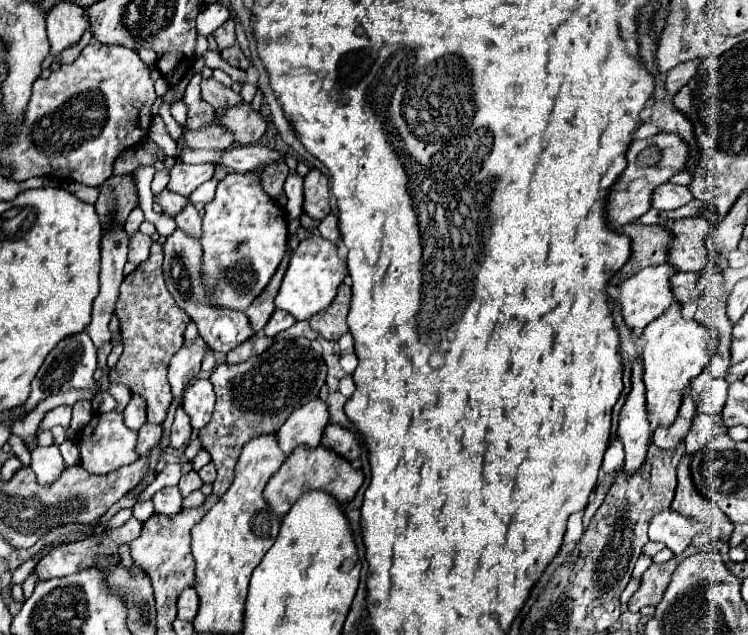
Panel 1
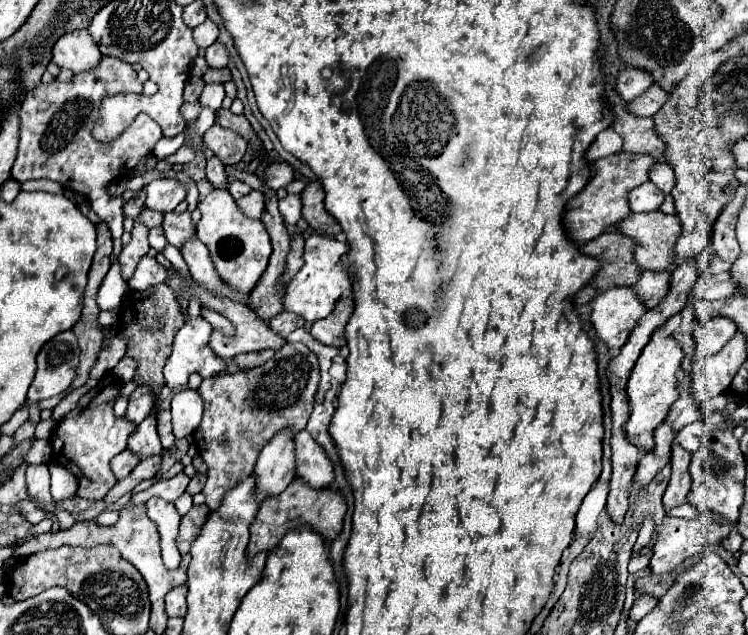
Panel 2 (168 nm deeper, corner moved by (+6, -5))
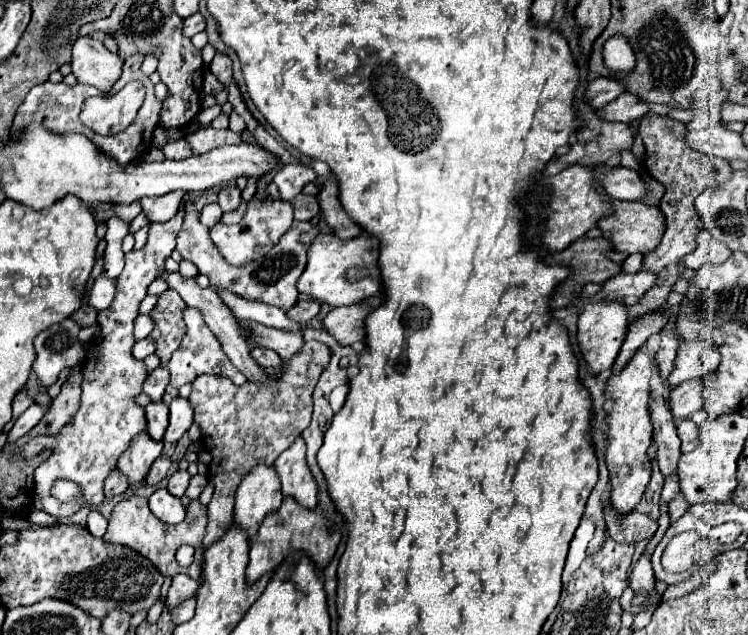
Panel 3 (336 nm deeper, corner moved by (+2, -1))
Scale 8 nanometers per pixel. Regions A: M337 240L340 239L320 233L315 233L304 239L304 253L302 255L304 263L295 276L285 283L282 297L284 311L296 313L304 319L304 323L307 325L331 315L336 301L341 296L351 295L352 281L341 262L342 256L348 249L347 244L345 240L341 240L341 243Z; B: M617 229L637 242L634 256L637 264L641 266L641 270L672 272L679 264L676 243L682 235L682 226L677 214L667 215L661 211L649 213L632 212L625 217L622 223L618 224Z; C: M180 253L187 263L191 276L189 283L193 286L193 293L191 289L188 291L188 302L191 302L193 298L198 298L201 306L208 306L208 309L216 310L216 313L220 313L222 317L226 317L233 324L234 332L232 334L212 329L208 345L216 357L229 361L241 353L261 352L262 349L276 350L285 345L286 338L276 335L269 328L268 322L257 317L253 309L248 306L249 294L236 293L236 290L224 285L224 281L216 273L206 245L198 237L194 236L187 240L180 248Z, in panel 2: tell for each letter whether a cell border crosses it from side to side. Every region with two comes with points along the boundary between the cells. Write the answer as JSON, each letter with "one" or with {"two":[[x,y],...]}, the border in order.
{"A":"one","B":"one","C":{"two":[[191,278],[211,294],[247,304]]}}

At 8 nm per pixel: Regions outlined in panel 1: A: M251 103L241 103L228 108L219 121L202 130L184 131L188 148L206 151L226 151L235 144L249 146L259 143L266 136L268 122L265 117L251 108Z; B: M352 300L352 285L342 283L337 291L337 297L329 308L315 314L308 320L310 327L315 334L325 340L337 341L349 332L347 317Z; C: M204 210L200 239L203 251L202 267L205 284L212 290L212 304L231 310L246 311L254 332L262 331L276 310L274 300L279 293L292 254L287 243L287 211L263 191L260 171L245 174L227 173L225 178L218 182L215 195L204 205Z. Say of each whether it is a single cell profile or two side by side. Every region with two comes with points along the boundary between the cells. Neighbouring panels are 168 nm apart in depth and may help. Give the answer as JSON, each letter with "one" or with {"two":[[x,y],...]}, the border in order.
{"A":{"two":[[219,120],[219,124],[231,134],[235,143]]},"B":"one","C":{"two":[[288,248],[283,253],[270,280],[249,304],[246,311]]}}

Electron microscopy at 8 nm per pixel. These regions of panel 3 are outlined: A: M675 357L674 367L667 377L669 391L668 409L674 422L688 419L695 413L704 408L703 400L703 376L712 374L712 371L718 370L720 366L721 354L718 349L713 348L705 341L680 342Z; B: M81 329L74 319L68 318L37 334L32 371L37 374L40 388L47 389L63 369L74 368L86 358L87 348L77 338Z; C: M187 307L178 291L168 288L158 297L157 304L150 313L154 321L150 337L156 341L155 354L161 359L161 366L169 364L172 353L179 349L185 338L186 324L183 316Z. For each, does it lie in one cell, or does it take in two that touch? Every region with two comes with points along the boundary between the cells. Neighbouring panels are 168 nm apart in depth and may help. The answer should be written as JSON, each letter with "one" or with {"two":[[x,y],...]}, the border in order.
{"A":{"two":[[702,376],[685,380],[670,390]]},"B":"one","C":"one"}

